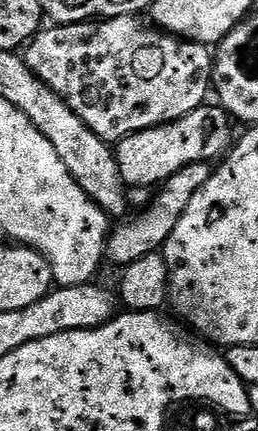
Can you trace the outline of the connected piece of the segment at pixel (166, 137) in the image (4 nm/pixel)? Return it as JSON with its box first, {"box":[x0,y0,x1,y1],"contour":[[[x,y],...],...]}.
{"box":[116,104,235,188],"contour":[[[204,104],[180,120],[154,126],[151,130],[141,130],[139,134],[133,134],[126,141],[117,143],[116,157],[123,183],[127,187],[158,188],[174,174],[197,162],[210,164],[213,163],[213,158],[221,159],[235,145],[235,123],[232,121],[232,115],[221,104],[210,105]]]}

